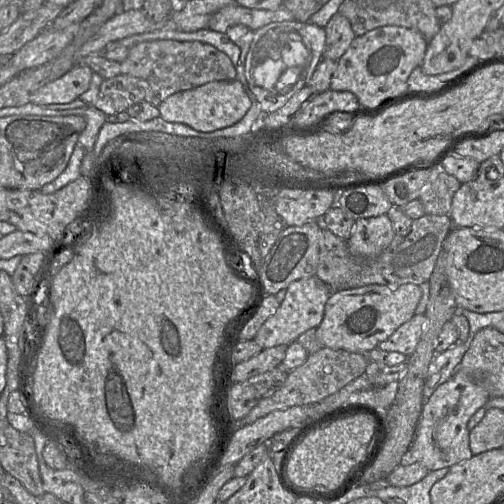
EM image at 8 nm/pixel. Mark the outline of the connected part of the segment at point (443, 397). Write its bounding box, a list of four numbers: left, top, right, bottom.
[403,370,489,471]

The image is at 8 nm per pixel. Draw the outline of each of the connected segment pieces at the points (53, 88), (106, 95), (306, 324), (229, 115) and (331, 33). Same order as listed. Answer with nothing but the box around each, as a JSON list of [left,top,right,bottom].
[[31,64,92,106],[95,73,148,116],[254,275,331,349],[159,81,252,132],[323,13,355,61]]

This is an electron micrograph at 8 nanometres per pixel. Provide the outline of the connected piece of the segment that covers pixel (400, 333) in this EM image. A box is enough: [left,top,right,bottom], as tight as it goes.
[377,314,425,357]

